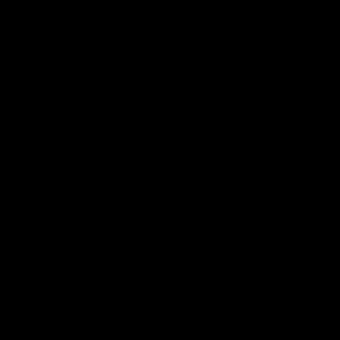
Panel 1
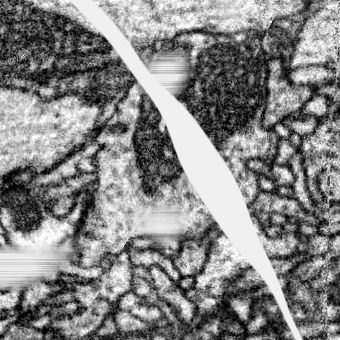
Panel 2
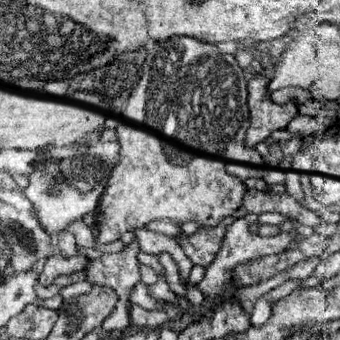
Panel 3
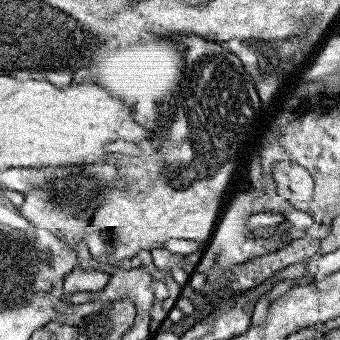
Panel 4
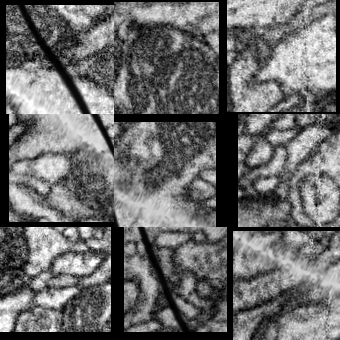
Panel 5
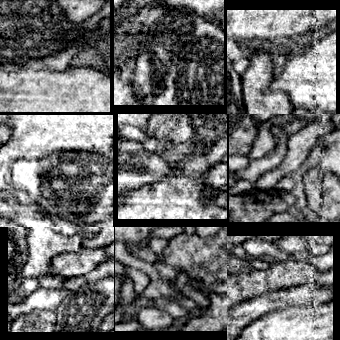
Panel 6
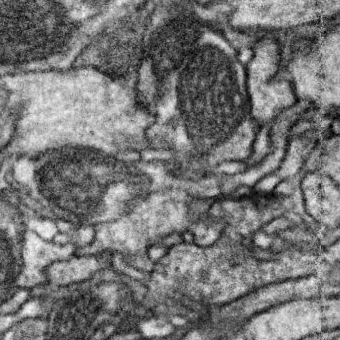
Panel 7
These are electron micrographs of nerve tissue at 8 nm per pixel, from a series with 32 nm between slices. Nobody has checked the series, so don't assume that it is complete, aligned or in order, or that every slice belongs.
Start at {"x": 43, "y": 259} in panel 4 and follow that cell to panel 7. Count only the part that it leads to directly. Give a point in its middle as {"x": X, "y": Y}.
{"x": 38, "y": 255}

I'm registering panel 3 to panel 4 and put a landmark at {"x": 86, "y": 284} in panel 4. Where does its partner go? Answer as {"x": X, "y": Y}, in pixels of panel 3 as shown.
{"x": 66, "y": 267}

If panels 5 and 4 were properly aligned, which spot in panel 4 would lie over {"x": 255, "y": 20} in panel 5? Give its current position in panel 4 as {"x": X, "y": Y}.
{"x": 273, "y": 31}

